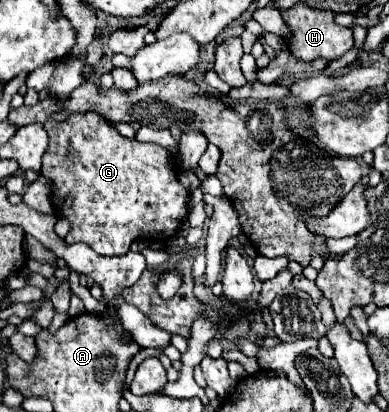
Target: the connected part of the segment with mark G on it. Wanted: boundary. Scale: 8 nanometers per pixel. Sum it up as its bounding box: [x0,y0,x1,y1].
[40,112,190,256]

